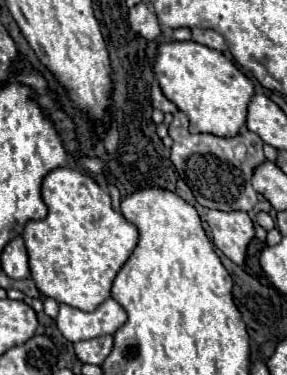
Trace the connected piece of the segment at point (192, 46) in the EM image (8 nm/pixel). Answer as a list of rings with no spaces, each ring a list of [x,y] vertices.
[[[195,41],[159,43],[153,73],[163,95],[189,117],[191,133],[237,135],[245,125],[247,105],[253,97],[253,81],[245,77],[221,51]]]

